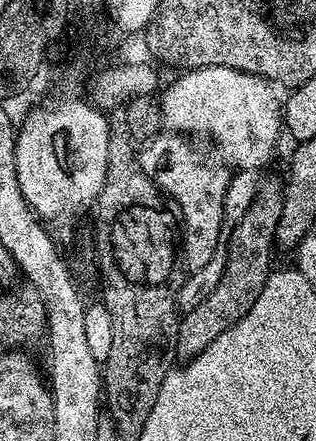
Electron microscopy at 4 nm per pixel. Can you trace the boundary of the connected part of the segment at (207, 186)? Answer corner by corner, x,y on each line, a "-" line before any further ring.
163,131
148,142
145,142
141,150
138,162
144,171
165,193
182,209
182,240
180,253
184,258
187,270
193,271
208,264
212,254
216,252
216,243
223,240
222,220
224,219
224,191
228,191
228,183
232,176
231,170
217,156
209,157
198,145
193,145
189,136

